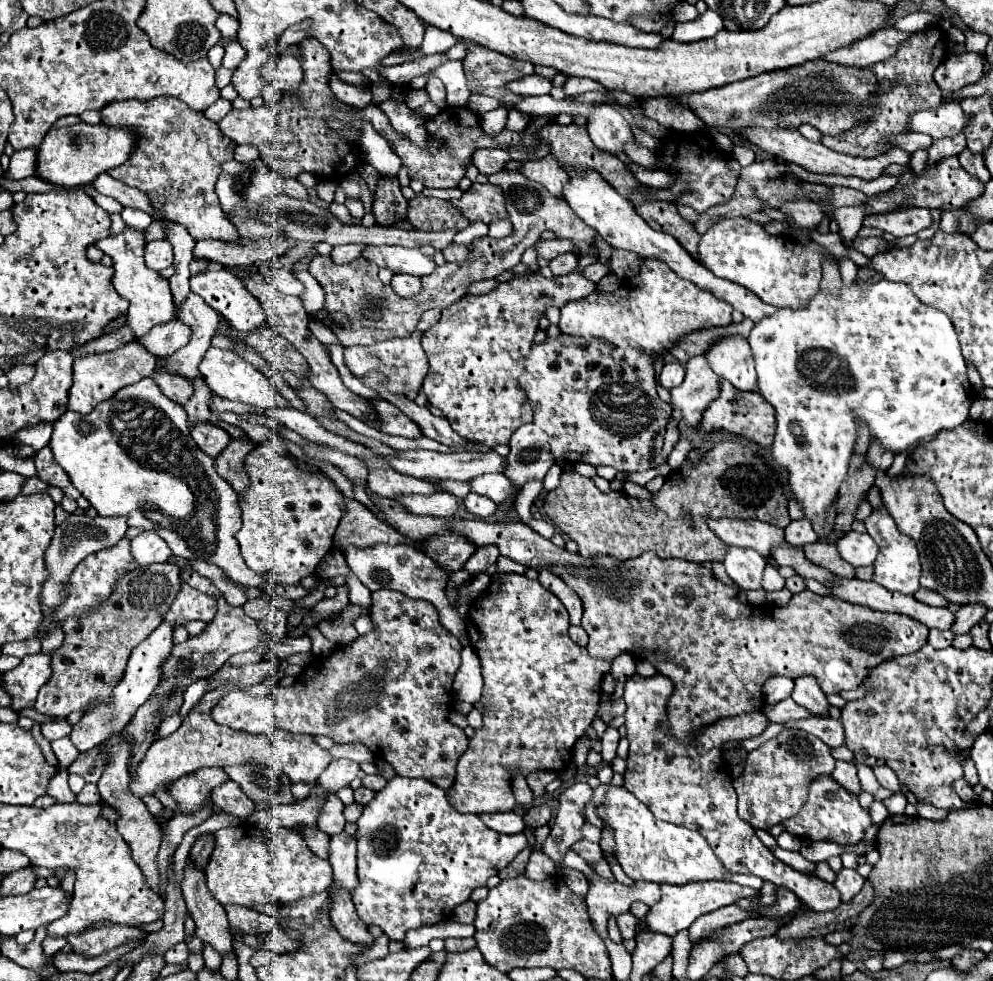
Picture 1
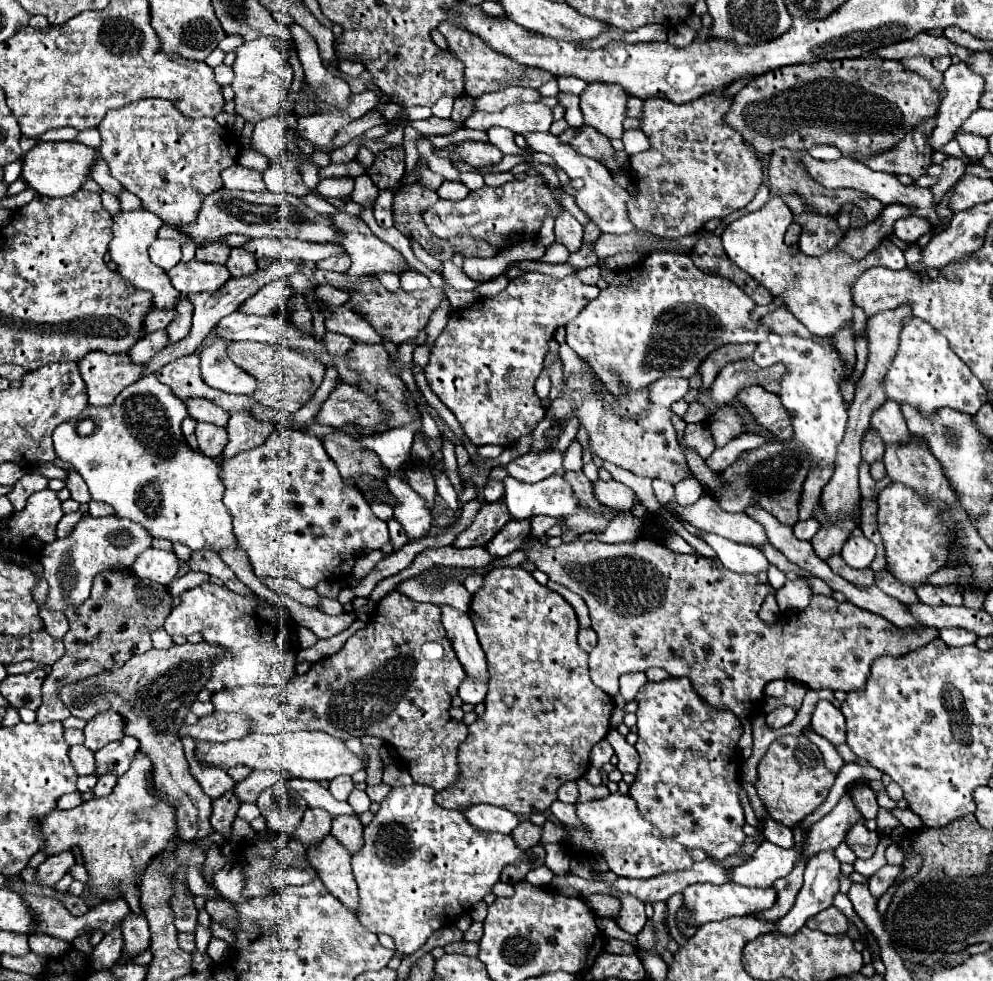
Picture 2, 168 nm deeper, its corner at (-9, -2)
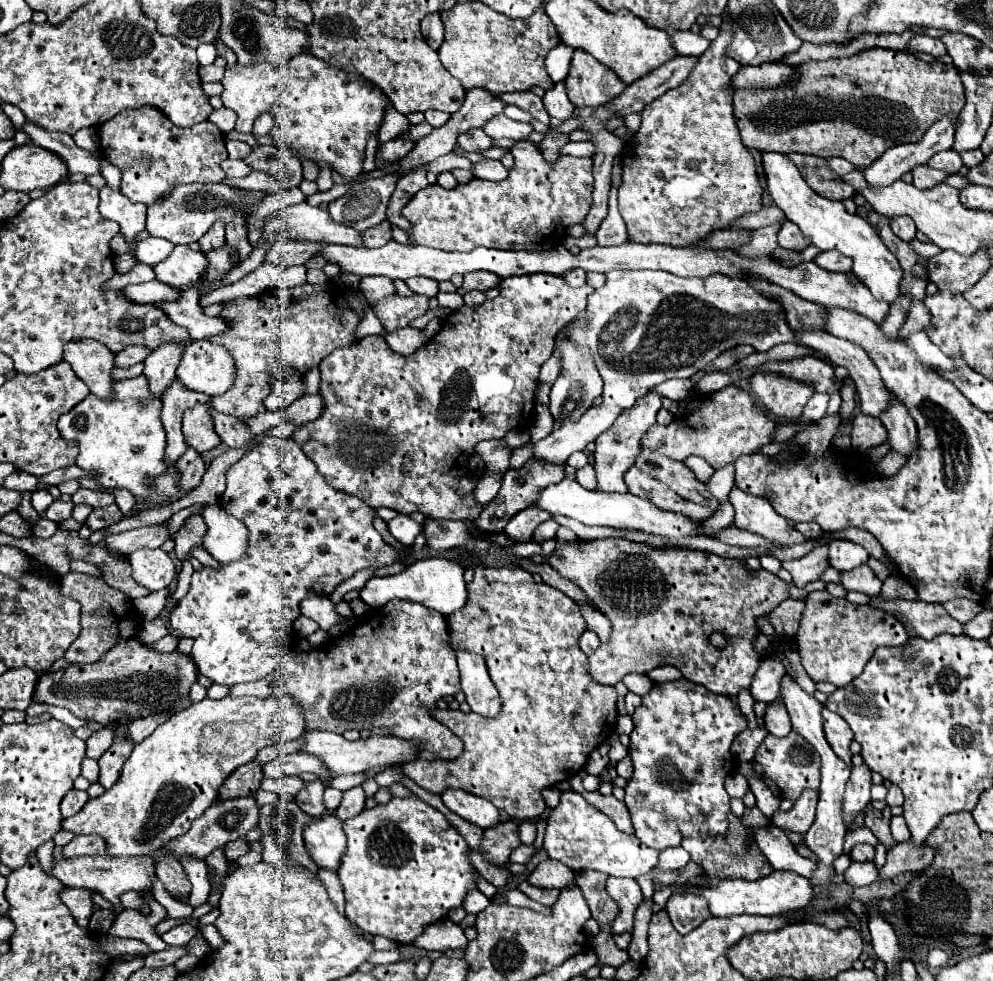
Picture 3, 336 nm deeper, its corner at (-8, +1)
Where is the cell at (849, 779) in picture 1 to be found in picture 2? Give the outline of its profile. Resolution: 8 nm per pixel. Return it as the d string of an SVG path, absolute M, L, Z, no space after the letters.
M856 782L850 786L848 790L852 802L856 804L856 808L860 810L860 814L868 820L868 818L876 818L876 812L878 812L878 802L876 802L876 796L874 792L870 790L868 784L864 782Z

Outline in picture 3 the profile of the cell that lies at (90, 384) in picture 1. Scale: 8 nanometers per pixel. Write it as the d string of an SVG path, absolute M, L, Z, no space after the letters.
M75 339L65 345L65 361L73 367L75 375L89 387L97 397L111 397L111 369L113 353L99 341L93 339Z

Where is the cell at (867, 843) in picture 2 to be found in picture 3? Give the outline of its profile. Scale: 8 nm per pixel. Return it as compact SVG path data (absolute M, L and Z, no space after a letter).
M855 845L851 849L851 859L853 861L873 861L875 849L871 845Z

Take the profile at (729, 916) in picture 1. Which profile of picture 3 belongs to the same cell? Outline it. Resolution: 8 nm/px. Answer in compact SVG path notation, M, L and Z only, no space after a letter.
M807 789L801 793L801 797L795 801L791 811L777 811L771 821L775 827L783 829L783 831L795 831L805 835L807 829L813 825L815 821L815 807L817 807L817 799L819 799L819 791L815 789Z

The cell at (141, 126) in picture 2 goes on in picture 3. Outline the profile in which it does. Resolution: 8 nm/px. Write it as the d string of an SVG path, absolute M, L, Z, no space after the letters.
M143 107L143 109L129 109L125 113L115 115L111 121L103 123L99 129L99 137L101 137L101 155L121 169L123 173L121 191L135 203L151 205L181 183L219 183L225 179L225 173L219 167L219 163L227 159L225 135L211 121L203 121L183 129L173 125L159 109Z

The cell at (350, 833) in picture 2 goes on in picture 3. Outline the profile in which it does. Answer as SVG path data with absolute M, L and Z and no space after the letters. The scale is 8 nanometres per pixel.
M353 787L349 791L343 793L343 801L339 805L339 809L335 811L335 815L345 821L345 819L351 819L355 817L357 813L361 813L365 807L365 793L363 793L363 787Z

